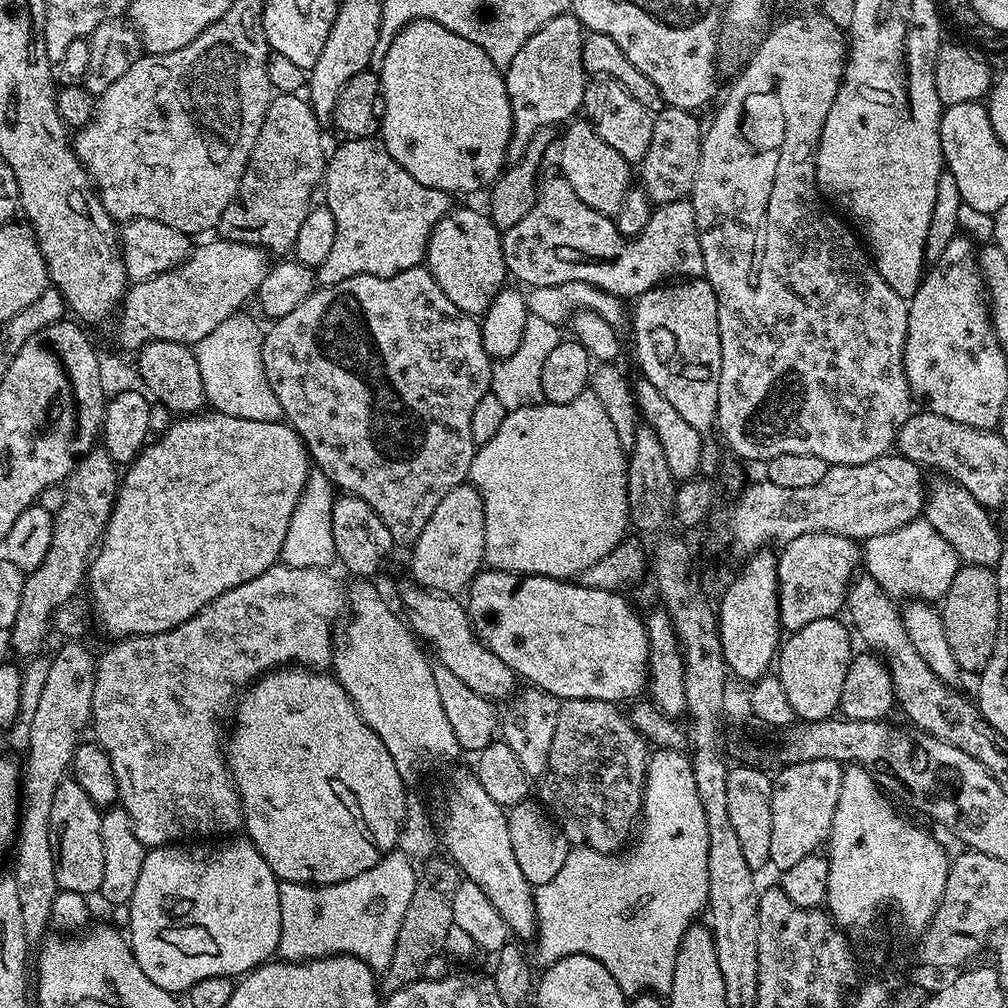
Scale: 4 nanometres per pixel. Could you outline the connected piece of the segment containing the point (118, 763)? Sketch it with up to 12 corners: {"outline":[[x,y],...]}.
{"outline":[[283,562],[112,642],[90,724],[145,849],[242,824],[220,711],[332,663],[346,592]]}

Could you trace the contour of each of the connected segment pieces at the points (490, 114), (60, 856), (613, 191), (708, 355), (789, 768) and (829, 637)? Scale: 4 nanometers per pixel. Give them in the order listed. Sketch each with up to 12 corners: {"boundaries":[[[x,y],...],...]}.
{"boundaries":[[[409,20],[378,69],[382,139],[422,186],[494,183],[512,141],[482,46]],[[71,778],[50,807],[60,890],[99,893],[101,809]],[[573,119],[558,144],[559,175],[586,206],[614,218],[633,165]],[[703,278],[635,297],[636,360],[702,434],[718,410]],[[785,764],[770,802],[770,864],[790,870],[828,839],[844,772]],[[839,619],[783,641],[778,675],[801,721],[839,709],[854,649]]]}

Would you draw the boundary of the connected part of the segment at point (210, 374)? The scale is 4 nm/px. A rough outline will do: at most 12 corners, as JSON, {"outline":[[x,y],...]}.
{"outline":[[240,312],[194,346],[205,401],[283,417],[262,366],[264,330]]}

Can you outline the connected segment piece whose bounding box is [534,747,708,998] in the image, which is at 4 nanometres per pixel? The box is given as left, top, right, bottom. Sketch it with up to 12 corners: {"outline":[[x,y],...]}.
{"outline":[[653,751],[634,839],[535,889],[541,965],[666,994],[708,902],[692,761]]}

